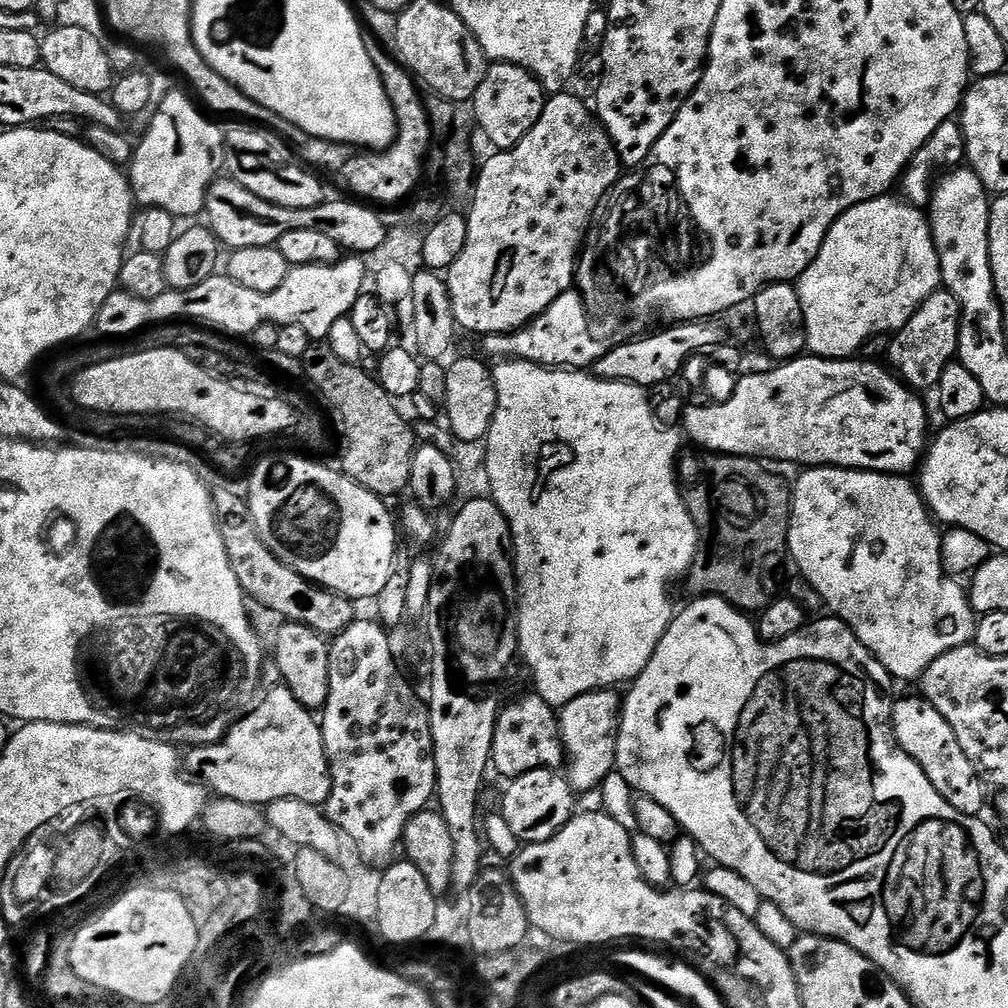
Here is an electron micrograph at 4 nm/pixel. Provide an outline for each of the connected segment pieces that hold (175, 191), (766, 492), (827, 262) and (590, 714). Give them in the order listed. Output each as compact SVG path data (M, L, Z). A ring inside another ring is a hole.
M169 91L164 100L155 105L153 112L156 113L140 144L138 140L135 145L132 163L126 172L137 205L161 208L173 218L196 216L204 212L208 187L218 179L224 168L226 147L225 129L211 124L197 101L187 91L184 92Z
M712 454L707 457L709 460L705 462L704 469L700 472L700 477L692 484L692 489L684 492L684 502L687 504L690 514L696 523L696 529L700 531L700 545L697 546L692 557L692 566L686 573L686 581L690 587L700 596L717 596L727 602L733 604L745 614L759 614L764 609L770 607L782 592L782 578L780 582L780 571L784 568L784 560L789 559L788 554L788 527L790 526L790 518L792 517L792 488L784 485L784 480L780 476L775 476L768 467L759 459L750 456L725 456L723 454Z
M885 194L873 200L862 202L850 210L846 210L846 214L839 216L834 222L834 226L830 226L830 230L822 242L822 250L818 250L814 262L810 262L807 270L800 275L800 279L795 285L795 290L800 295L800 305L802 306L802 314L804 315L804 338L807 351L811 355L821 356L823 360L847 360L855 357L859 353L861 346L871 336L895 334L901 328L904 328L906 322L910 322L912 315L926 302L926 298L930 298L941 287L942 281L940 279L938 250L934 246L932 227L928 224L927 215L921 209L915 208L913 204L909 204L900 198L895 200L894 197L895 195Z
M616 690L587 692L571 700L565 708L559 709L560 740L564 743L564 754L567 757L566 779L573 793L595 793L616 767L616 747L622 711L622 696L618 693Z

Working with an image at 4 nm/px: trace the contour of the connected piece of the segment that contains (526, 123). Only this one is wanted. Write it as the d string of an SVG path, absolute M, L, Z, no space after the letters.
M493 63L482 78L482 86L473 94L470 101L472 112L476 115L475 127L486 130L488 137L500 150L512 148L532 129L534 122L544 109L546 93L539 80L519 68L517 64Z

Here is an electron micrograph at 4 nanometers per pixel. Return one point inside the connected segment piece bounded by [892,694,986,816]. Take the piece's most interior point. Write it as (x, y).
(922, 733)

